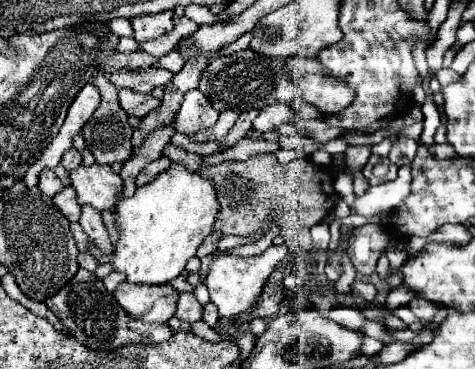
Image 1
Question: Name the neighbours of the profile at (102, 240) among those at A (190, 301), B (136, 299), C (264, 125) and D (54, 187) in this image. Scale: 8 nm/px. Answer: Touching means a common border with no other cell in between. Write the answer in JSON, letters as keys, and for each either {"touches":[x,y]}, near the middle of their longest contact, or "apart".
{"A":"apart","B":"apart","C":"apart","D":"apart"}

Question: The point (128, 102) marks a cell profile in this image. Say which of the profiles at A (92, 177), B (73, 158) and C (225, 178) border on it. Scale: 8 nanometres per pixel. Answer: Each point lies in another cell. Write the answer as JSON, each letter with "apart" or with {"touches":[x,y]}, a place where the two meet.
{"A":"apart","B":"apart","C":"apart"}

